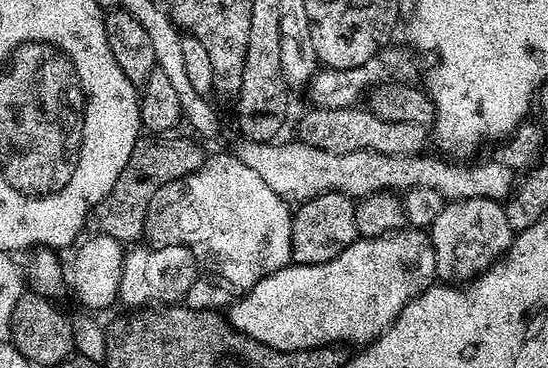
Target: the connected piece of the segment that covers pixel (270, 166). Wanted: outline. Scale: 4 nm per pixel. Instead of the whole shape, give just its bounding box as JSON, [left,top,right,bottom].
[229,136,517,204]

